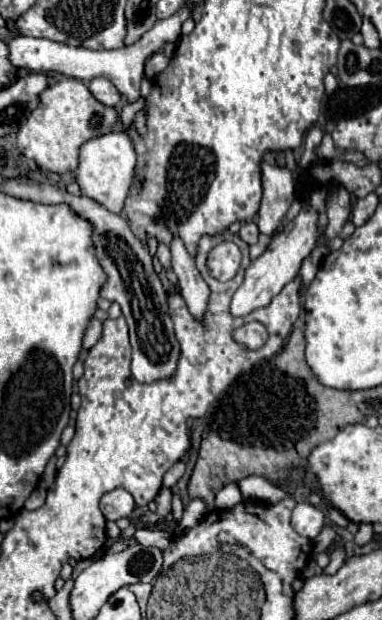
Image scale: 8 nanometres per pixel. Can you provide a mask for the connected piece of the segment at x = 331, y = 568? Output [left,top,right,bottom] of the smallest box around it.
[325,545,345,575]

